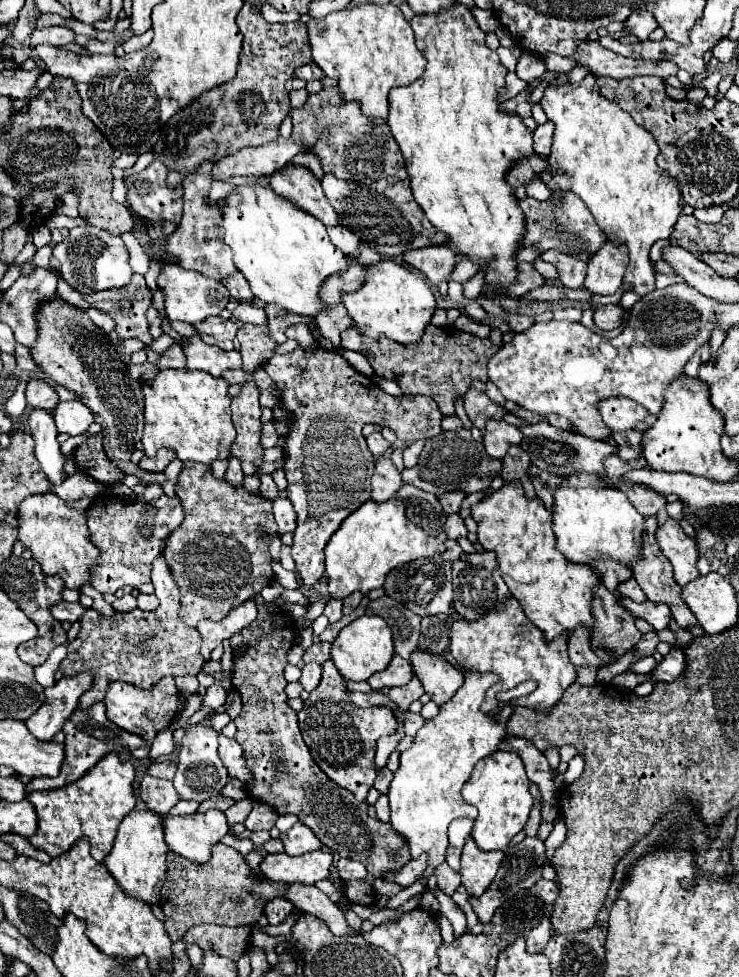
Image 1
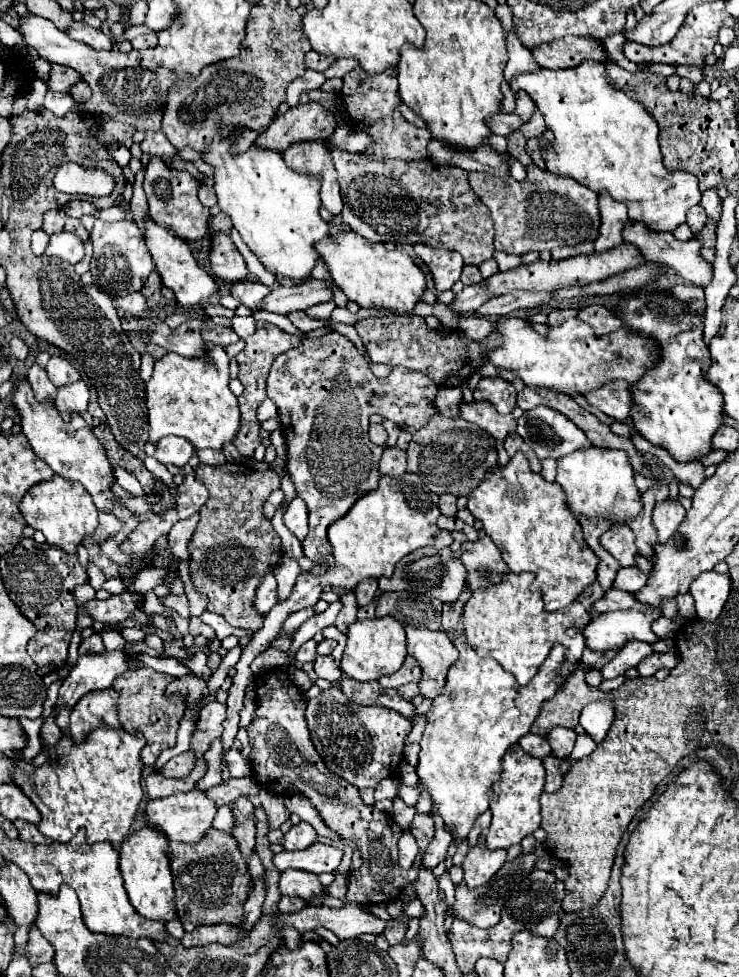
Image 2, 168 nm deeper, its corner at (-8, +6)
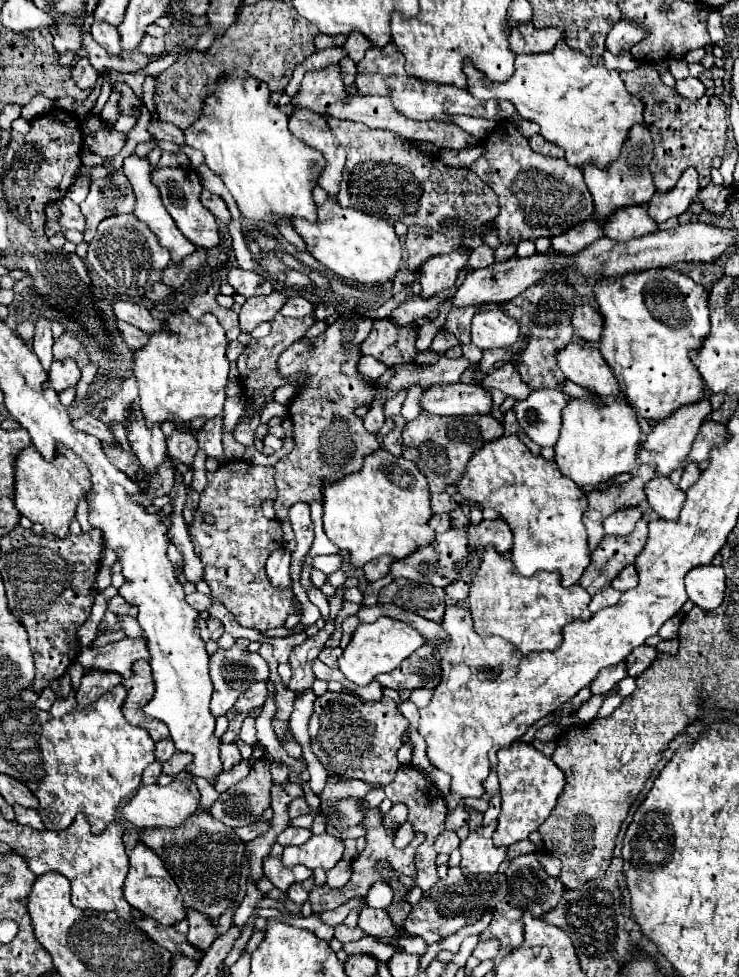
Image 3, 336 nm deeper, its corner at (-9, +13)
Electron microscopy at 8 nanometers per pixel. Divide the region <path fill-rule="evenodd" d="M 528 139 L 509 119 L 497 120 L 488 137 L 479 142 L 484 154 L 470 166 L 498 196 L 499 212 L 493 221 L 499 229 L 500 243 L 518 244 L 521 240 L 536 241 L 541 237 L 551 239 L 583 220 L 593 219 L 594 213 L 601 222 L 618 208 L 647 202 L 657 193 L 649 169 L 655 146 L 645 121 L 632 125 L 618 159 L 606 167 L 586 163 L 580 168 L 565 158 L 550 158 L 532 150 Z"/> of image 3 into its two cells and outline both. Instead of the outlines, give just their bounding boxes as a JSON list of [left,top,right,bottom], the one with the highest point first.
[[470,119,595,244],[582,121,657,222]]

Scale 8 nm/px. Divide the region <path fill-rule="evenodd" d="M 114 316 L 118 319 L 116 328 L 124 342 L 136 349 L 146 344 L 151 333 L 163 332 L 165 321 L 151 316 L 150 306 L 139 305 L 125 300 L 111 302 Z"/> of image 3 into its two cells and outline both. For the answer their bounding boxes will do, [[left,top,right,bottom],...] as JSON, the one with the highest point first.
[[111,300,166,335],[116,320,149,351]]

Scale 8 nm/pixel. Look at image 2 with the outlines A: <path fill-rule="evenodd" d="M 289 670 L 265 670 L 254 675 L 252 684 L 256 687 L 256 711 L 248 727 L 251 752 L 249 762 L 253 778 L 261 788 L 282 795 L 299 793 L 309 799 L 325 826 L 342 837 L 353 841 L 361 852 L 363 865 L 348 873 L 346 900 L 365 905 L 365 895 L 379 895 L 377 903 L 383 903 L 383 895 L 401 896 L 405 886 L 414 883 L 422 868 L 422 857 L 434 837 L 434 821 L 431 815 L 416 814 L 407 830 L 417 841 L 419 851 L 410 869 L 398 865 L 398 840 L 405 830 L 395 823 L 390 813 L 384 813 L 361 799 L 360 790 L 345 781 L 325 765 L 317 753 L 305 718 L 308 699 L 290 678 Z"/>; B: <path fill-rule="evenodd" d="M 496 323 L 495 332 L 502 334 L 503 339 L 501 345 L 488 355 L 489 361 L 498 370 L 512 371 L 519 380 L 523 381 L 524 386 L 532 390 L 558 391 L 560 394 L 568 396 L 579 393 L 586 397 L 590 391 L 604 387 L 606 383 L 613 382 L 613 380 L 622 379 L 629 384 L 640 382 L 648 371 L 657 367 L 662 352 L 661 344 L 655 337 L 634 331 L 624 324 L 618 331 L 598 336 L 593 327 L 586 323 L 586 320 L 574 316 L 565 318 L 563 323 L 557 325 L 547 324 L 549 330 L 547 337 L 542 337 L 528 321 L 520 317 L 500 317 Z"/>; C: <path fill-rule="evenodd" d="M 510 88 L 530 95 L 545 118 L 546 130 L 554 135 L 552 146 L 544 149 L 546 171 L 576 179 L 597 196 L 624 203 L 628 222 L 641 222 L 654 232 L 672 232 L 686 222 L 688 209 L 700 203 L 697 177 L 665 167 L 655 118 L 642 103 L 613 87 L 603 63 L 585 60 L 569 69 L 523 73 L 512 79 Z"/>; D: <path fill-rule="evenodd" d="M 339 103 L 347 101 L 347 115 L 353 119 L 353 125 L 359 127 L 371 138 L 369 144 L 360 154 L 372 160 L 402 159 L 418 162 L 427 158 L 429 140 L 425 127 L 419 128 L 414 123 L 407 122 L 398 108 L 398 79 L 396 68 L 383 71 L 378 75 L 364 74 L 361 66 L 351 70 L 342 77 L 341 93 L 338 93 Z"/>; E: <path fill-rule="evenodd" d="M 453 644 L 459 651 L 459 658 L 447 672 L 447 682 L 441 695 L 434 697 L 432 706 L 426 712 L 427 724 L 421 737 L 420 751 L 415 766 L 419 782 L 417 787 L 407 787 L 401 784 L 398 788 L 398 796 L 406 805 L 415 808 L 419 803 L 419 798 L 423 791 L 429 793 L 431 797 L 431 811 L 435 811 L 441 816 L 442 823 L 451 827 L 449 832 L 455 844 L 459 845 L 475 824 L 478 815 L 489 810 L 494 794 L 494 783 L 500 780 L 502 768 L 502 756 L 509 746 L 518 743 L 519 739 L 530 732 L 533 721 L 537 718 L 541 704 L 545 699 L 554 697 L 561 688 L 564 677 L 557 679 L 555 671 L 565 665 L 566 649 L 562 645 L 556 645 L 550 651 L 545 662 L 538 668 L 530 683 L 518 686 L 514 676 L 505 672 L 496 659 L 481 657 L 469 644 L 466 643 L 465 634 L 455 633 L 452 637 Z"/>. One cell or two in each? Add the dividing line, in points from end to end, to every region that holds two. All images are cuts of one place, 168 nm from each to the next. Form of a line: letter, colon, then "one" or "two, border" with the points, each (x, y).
A: one
B: one
C: one
D: one
E: one

